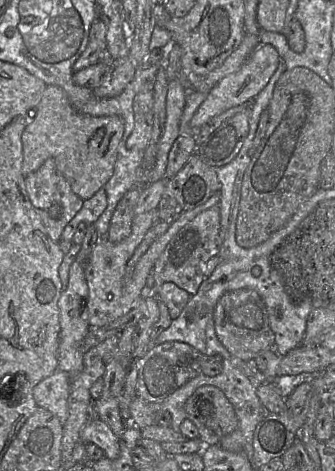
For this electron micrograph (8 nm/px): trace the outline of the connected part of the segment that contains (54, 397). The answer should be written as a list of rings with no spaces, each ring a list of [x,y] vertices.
[[[57,369],[51,376],[40,381],[33,390],[37,406],[53,413],[63,425],[68,418],[71,381],[72,377]]]

